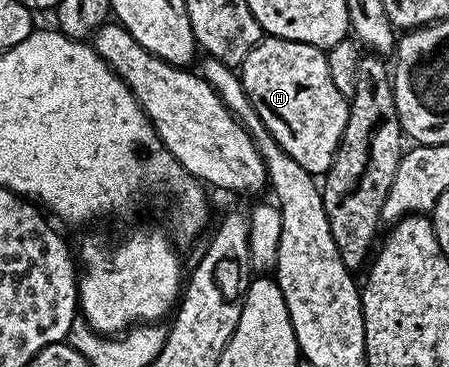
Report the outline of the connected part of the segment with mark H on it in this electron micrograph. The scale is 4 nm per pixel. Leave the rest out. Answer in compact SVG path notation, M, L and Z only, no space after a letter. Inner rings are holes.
M262 38L247 53L247 57L239 68L241 84L263 125L275 137L282 147L303 169L307 169L314 177L324 176L333 163L335 153L339 149L339 141L343 137L343 129L347 129L349 101L335 89L331 82L331 72L327 70L327 54L322 48L312 47L306 43L296 43L290 39Z

